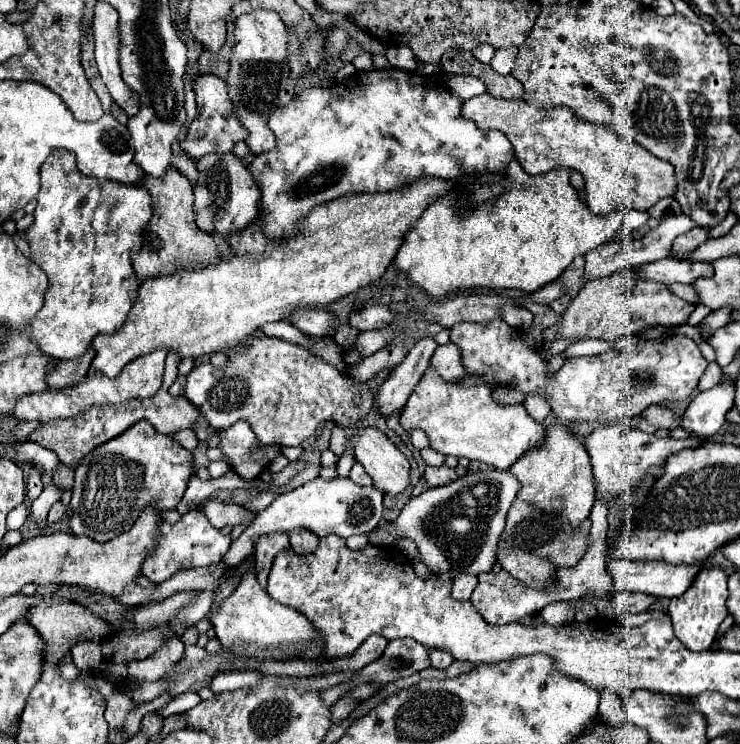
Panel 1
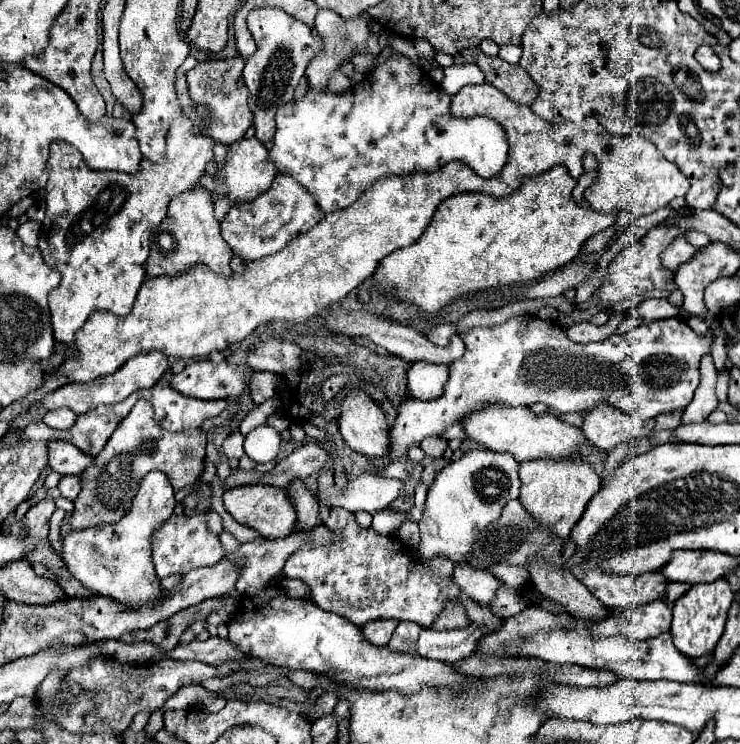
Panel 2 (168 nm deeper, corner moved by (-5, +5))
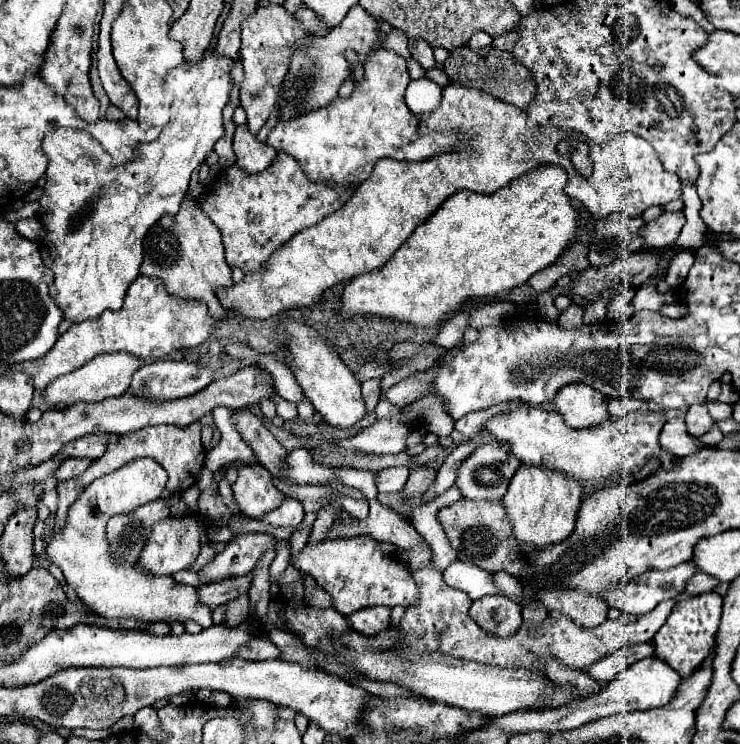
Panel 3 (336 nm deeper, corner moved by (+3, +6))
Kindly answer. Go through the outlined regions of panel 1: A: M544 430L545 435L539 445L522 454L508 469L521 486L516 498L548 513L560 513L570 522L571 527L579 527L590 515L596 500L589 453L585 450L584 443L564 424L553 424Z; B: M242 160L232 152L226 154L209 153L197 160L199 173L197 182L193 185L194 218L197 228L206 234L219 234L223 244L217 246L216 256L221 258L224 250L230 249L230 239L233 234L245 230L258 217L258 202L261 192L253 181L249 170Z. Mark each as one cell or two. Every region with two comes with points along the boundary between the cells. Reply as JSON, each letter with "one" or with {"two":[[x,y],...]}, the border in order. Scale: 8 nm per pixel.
{"A":"one","B":"one"}

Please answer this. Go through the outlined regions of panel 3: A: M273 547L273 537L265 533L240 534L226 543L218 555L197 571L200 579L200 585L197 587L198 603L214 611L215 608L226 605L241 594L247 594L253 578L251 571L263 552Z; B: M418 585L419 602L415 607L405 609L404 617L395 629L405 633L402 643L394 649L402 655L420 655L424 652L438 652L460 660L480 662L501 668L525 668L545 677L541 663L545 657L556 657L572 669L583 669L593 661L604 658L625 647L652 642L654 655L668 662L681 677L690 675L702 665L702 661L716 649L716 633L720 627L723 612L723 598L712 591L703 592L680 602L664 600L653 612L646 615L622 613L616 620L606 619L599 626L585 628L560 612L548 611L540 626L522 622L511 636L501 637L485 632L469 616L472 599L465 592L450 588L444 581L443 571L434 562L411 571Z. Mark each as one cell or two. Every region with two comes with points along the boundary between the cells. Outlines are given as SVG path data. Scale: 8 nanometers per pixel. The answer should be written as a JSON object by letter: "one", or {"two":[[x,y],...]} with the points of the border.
{"A":{"two":[[250,572],[246,575],[223,579],[220,582],[200,584]]},"B":{"two":[[675,602],[667,618],[653,635],[652,641]]}}

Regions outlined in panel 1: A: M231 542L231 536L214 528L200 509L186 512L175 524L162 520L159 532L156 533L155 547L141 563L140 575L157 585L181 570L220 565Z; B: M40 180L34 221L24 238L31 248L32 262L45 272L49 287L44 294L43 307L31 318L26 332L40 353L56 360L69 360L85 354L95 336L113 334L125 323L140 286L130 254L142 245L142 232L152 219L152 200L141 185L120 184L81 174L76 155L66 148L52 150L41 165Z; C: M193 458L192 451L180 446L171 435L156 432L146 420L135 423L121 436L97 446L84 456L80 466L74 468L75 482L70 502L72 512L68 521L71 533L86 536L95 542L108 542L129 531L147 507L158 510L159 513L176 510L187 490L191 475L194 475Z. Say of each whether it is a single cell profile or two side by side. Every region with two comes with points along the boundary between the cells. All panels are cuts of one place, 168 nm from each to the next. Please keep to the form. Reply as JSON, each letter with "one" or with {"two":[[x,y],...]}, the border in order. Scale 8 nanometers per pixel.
{"A":"one","B":"one","C":"one"}

